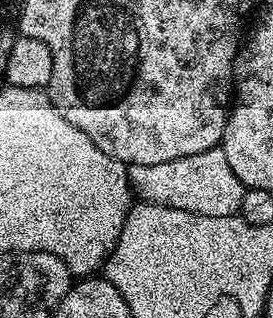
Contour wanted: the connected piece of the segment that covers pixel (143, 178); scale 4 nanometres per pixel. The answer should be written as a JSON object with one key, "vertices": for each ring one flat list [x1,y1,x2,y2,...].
{"vertices":[[221,147,208,149,192,156,183,156,178,160,169,160,166,163,133,165,127,168,130,191,142,202,159,204,169,208,178,208,179,211,195,212,201,216,227,216,237,214,242,206,246,187,242,184,231,164,227,161,227,154]]}

